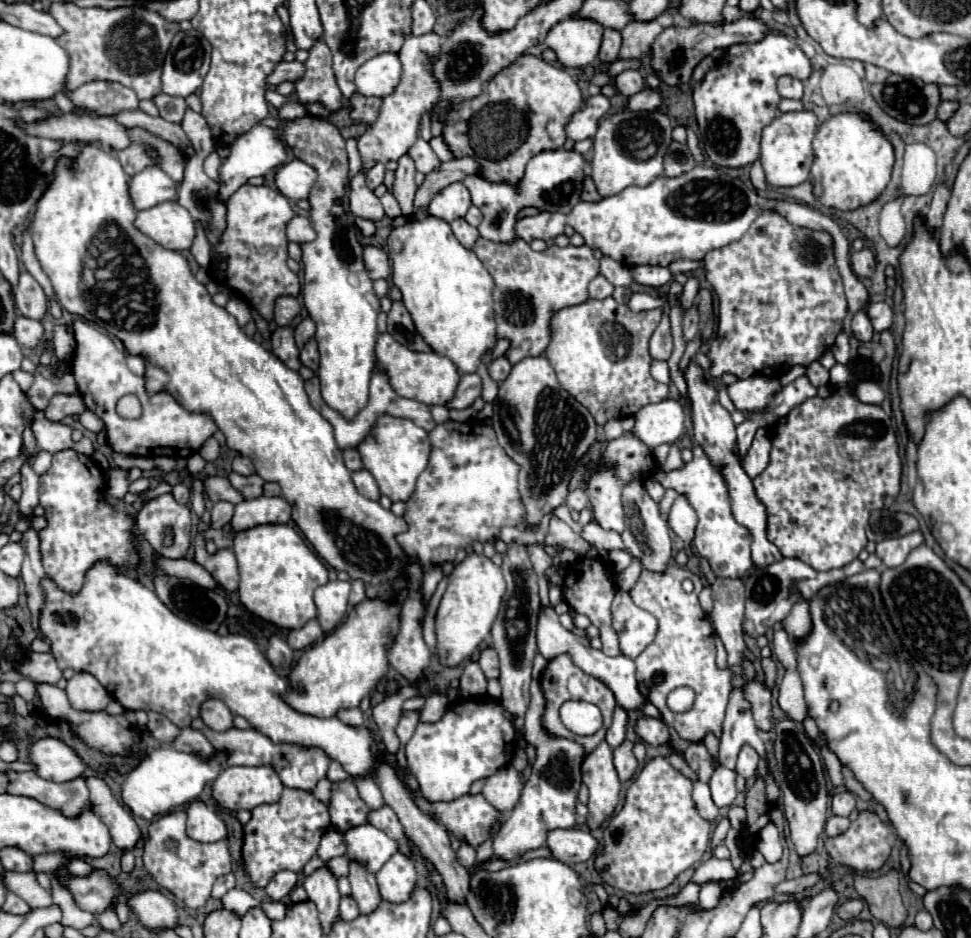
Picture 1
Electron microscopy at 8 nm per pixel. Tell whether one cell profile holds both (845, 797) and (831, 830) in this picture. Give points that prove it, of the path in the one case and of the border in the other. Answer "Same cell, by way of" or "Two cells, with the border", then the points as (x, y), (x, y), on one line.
Two cells, with the border (830, 814), (841, 817), (848, 817)

